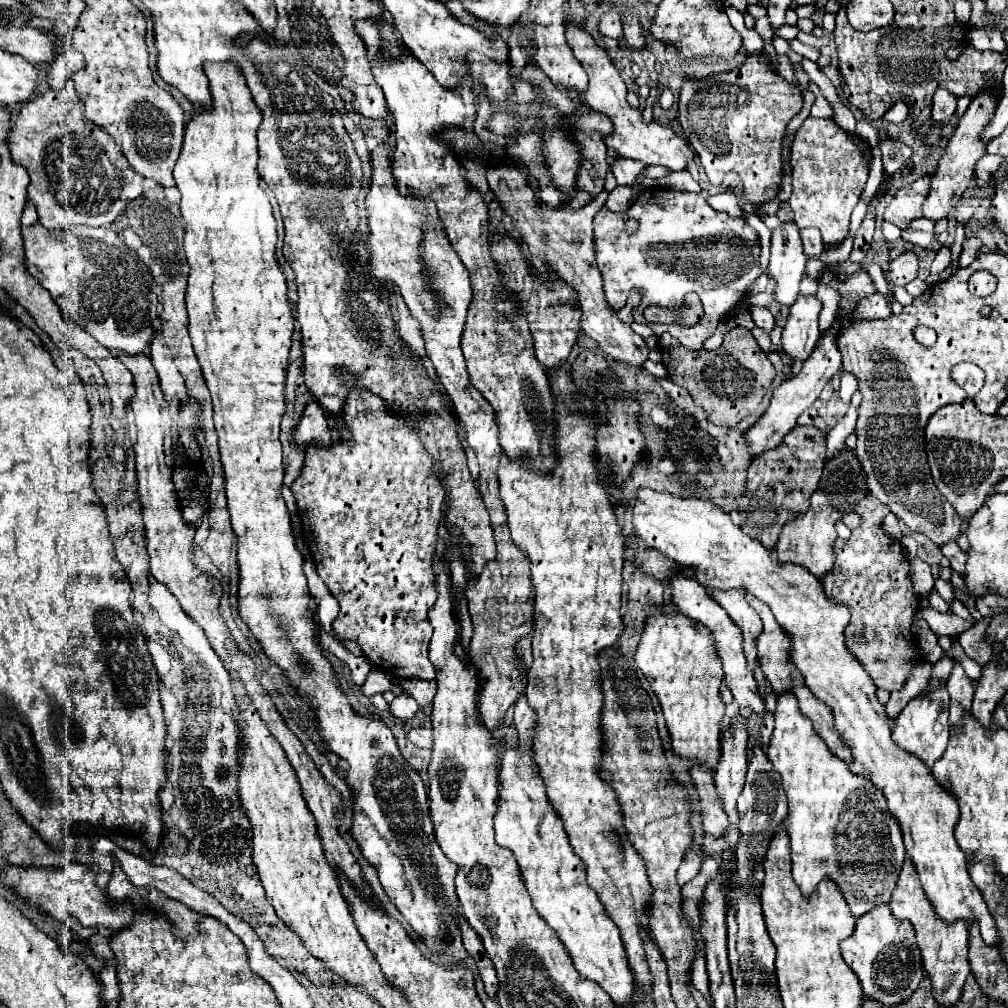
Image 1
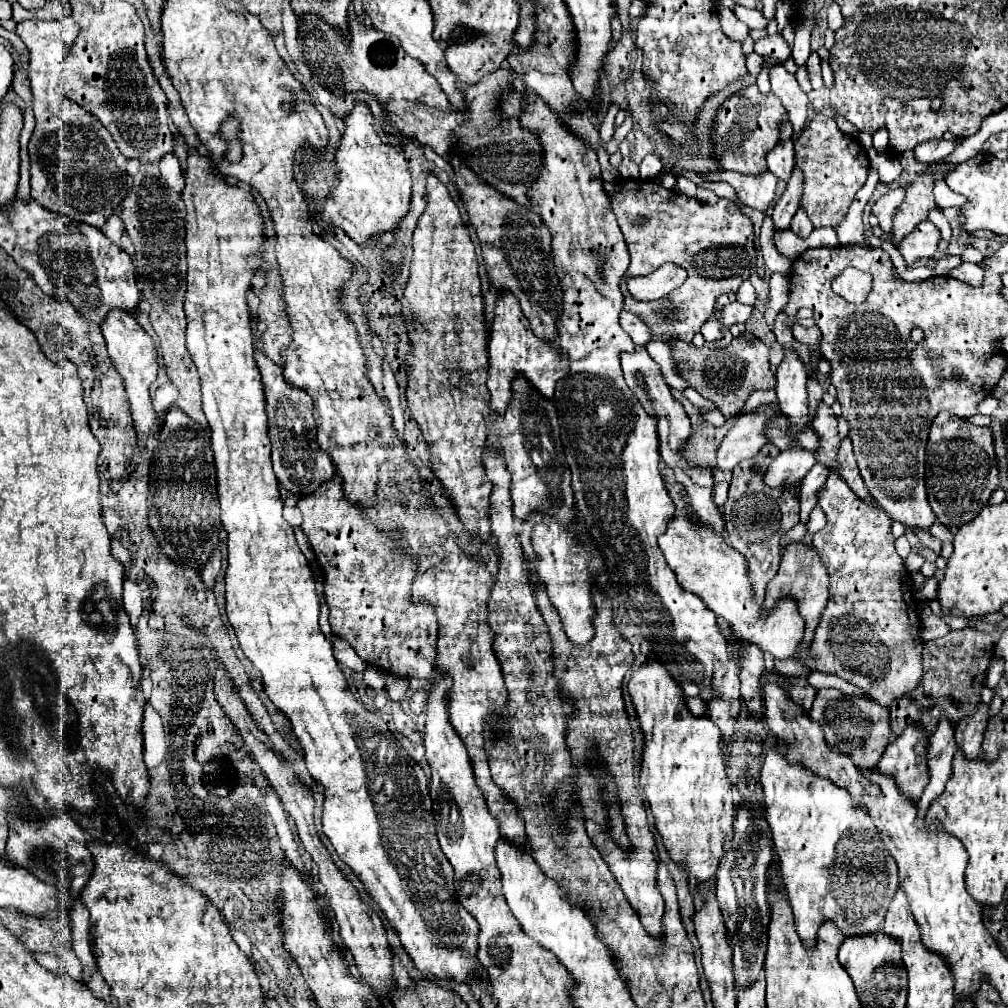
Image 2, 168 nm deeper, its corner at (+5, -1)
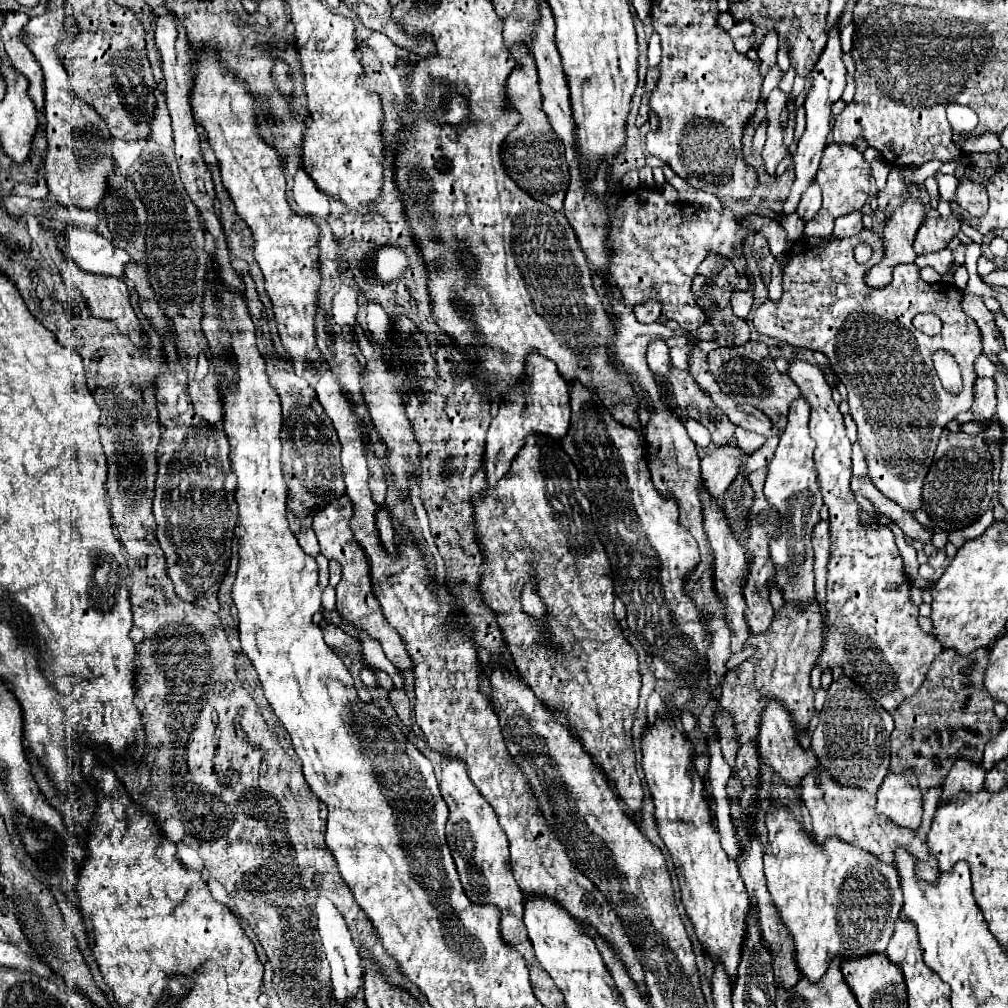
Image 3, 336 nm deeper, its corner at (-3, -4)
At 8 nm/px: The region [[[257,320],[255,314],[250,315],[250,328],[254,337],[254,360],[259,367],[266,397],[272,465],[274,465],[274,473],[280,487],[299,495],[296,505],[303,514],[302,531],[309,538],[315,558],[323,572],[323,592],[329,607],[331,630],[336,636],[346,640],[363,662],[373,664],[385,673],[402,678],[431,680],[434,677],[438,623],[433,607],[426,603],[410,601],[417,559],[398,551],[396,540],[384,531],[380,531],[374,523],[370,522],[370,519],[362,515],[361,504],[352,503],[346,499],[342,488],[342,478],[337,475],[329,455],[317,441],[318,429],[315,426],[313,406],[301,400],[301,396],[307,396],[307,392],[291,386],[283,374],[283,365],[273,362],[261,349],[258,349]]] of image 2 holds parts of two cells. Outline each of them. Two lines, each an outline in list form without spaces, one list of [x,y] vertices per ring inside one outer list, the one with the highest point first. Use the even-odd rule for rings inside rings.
[[[255,314],[250,315],[250,328],[254,337],[254,360],[259,367],[266,397],[268,435],[272,447],[274,473],[281,488],[304,497],[315,492],[328,479],[334,478],[337,474],[336,468],[317,441],[318,429],[315,426],[313,406],[301,400],[301,396],[307,396],[307,392],[291,386],[283,374],[283,365],[273,362],[261,349],[258,349],[257,320]]]
[[[337,474],[324,482],[315,492],[299,497],[296,505],[303,514],[302,531],[309,538],[315,558],[323,572],[323,592],[329,607],[329,624],[332,632],[346,640],[363,662],[373,664],[385,673],[422,681],[433,679],[438,641],[436,613],[434,608],[426,603],[410,601],[417,559],[398,551],[396,540],[380,531],[370,519],[362,515],[361,504],[346,499],[342,478]]]

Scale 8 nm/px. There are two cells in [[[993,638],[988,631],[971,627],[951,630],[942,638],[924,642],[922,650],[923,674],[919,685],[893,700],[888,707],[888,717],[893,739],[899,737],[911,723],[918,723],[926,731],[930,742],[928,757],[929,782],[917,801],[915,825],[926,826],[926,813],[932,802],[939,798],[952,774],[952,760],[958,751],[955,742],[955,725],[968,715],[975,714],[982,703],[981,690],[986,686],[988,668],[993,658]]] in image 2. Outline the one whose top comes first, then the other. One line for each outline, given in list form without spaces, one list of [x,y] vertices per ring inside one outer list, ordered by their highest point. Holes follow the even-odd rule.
[[[973,627],[951,630],[942,638],[924,642],[923,674],[919,685],[911,693],[893,700],[888,707],[893,739],[899,737],[911,723],[918,723],[930,737],[941,718],[959,725],[963,718],[975,714],[976,706],[982,703],[981,690],[986,686],[989,665],[994,661],[993,648],[993,638],[989,632]]]
[[[941,718],[936,730],[928,737],[930,742],[928,757],[929,782],[925,786],[922,796],[917,801],[917,817],[915,825],[922,828],[926,826],[926,813],[932,802],[939,798],[952,774],[952,760],[958,751],[955,742],[955,724],[949,723],[947,718]]]

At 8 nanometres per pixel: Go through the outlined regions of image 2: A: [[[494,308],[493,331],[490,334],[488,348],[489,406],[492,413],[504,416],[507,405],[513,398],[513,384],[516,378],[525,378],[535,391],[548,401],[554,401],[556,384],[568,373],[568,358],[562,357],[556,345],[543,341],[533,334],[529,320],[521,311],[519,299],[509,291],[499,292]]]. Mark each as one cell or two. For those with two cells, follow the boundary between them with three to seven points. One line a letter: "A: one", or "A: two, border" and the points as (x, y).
A: one

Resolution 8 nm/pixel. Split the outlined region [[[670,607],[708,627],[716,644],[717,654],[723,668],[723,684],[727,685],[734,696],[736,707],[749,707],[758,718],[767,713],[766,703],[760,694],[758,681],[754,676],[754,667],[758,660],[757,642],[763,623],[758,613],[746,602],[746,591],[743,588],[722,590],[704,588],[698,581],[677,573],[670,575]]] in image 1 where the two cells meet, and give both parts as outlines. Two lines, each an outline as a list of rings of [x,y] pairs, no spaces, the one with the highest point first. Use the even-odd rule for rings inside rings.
[[[679,573],[670,575],[670,588],[672,590],[670,593],[670,607],[677,609],[677,612],[684,614],[686,617],[704,624],[708,627],[709,632],[712,632],[717,654],[722,662],[723,684],[727,685],[732,691],[734,705],[740,708],[749,707],[752,709],[752,713],[762,719],[767,713],[766,703],[764,703],[765,701],[760,694],[754,670],[749,668],[748,660],[744,656],[743,633],[740,627],[736,626],[728,613],[722,609],[717,601],[712,599],[707,588],[702,587],[695,577],[684,578]]]
[[[707,588],[708,594],[714,601],[721,605],[722,609],[728,613],[736,626],[740,627],[743,633],[744,656],[748,660],[749,668],[754,669],[758,660],[757,642],[763,623],[758,613],[746,602],[746,591],[743,588],[722,590]]]

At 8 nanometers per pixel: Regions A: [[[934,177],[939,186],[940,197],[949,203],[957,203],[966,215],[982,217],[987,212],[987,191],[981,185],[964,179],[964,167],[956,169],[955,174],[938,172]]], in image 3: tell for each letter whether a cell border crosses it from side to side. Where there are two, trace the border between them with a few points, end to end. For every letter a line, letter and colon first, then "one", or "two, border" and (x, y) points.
A: two, border (953, 174), (961, 179), (961, 184), (955, 196), (956, 202)

